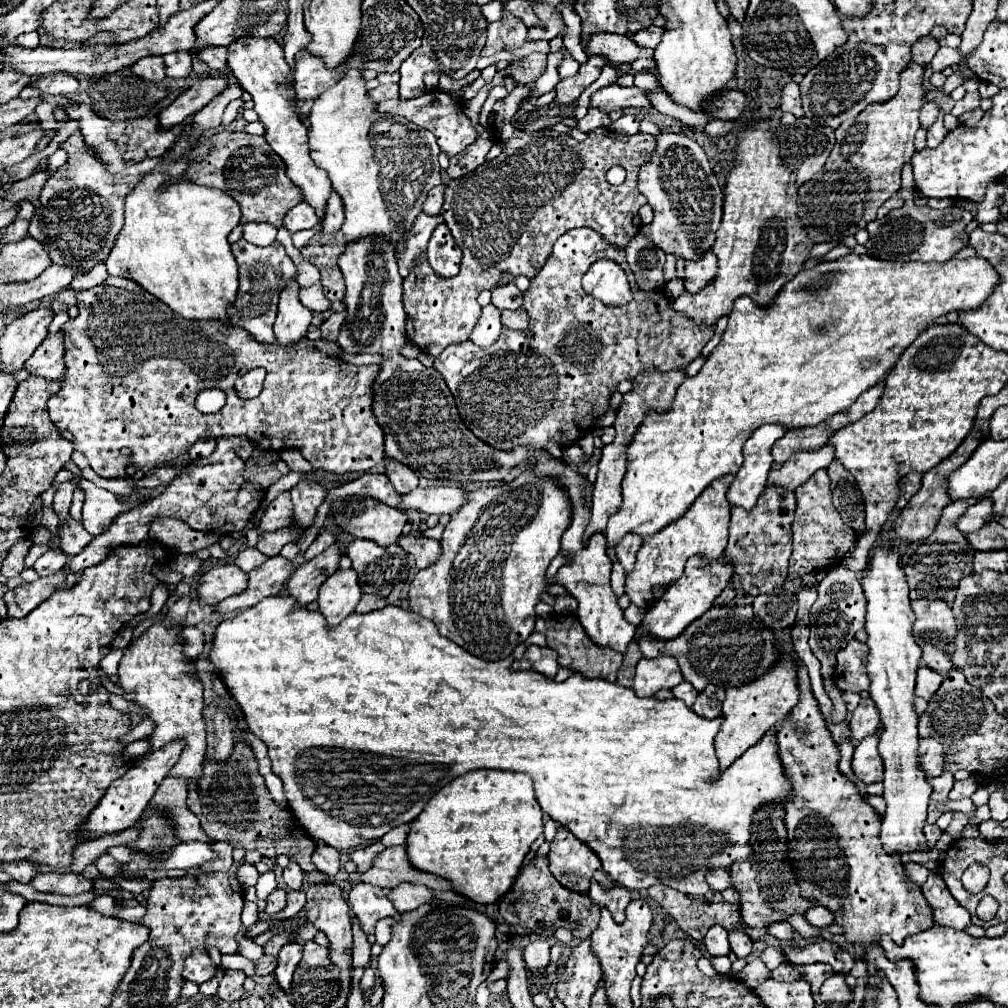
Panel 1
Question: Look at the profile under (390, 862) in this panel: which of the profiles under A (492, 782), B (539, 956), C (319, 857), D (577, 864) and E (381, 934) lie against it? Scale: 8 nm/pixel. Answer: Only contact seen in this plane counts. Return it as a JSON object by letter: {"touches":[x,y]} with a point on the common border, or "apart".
{"A":{"touches":[426,870]},"B":"apart","C":"apart","D":"apart","E":"apart"}

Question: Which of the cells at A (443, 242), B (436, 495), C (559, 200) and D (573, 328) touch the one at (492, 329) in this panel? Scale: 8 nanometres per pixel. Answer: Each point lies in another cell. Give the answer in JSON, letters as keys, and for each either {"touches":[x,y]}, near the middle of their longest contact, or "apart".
{"A":"apart","B":"apart","C":{"touches":[475,323]},"D":{"touches":[486,346]}}

